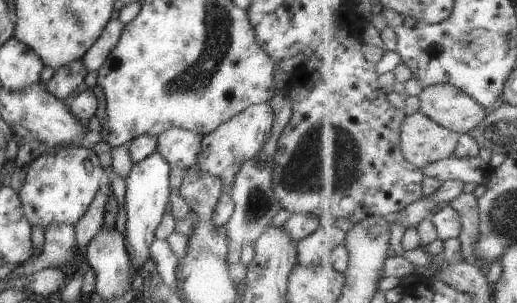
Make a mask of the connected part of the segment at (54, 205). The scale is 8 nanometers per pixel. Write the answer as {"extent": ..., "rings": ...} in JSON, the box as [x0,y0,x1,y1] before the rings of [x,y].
{"extent":[18,147,104,230],"rings":[[[62,147],[55,154],[44,153],[37,156],[29,164],[23,187],[18,193],[18,201],[25,220],[29,225],[39,224],[42,230],[53,222],[75,224],[87,212],[104,177],[104,169],[93,151],[89,149]]]}

